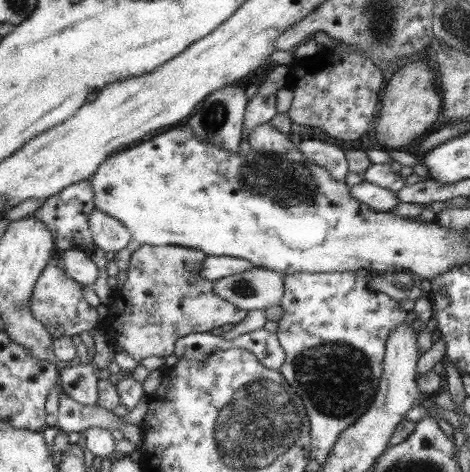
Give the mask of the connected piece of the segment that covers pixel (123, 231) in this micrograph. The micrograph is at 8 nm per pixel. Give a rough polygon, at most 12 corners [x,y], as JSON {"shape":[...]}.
{"shape":[[93,209],[89,229],[103,251],[121,251],[131,233],[127,227]]}

